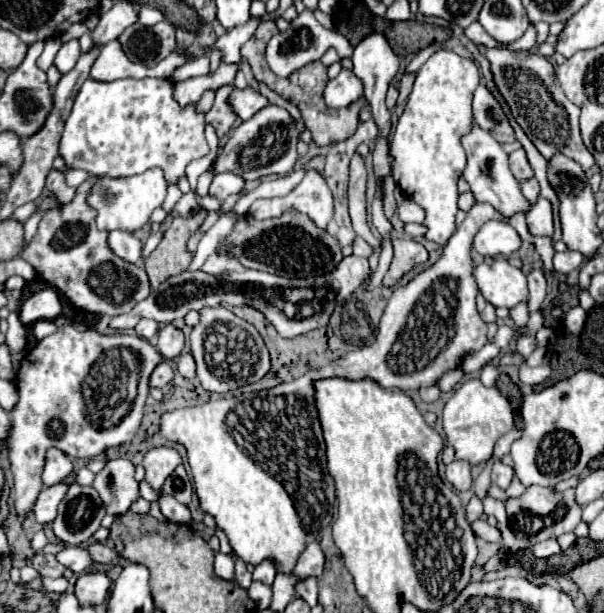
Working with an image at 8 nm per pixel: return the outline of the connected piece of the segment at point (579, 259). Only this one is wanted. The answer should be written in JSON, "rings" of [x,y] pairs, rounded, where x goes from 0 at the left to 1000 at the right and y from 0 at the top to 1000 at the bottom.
{"rings":[[[934,409],[934,413],[921,413],[917,416],[917,442],[921,445],[944,445],[957,436],[964,436],[967,429],[967,416],[960,416],[957,409]]]}

